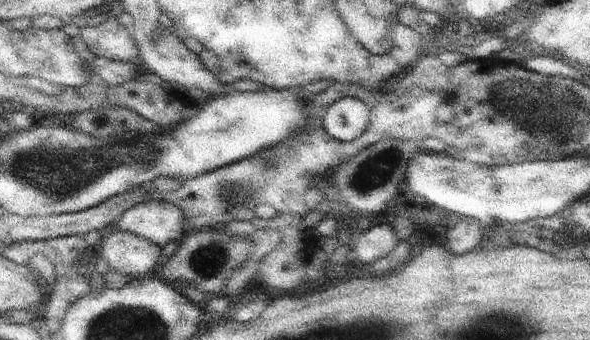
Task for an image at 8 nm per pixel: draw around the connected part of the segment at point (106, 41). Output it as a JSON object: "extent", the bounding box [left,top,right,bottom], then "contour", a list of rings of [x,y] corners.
{"extent":[79,17,139,62],"contour":[[[109,17],[97,26],[85,26],[79,35],[96,56],[131,62],[139,55],[137,44],[131,29],[117,20],[117,17]]]}

